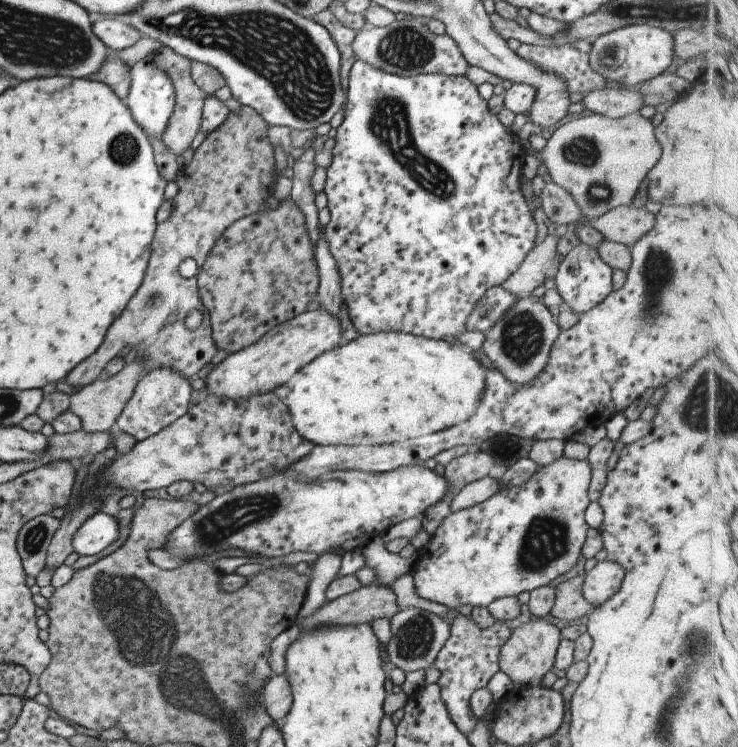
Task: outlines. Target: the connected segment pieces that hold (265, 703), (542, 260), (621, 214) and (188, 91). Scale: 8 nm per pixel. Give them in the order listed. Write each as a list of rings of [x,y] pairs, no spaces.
[[[270,674],[270,679],[263,686],[259,696],[260,703],[270,718],[281,723],[293,703],[291,686],[285,674]]]
[[[547,235],[540,244],[534,245],[526,255],[518,270],[501,285],[503,289],[519,297],[531,296],[532,290],[546,280],[546,266],[558,265],[563,256],[556,251],[559,238]]]
[[[619,206],[606,214],[591,220],[592,225],[601,232],[606,241],[625,244],[631,248],[636,244],[655,223],[655,215],[646,208]]]
[[[162,45],[157,51],[148,55],[147,60],[153,63],[161,71],[164,71],[171,79],[175,92],[175,105],[170,117],[167,129],[162,138],[167,148],[176,156],[182,154],[201,130],[201,114],[207,95],[202,92],[191,77],[192,61],[176,54],[171,48]]]

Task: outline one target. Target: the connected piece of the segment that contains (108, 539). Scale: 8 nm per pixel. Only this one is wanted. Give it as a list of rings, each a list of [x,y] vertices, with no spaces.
[[[98,512],[88,517],[73,538],[74,551],[80,556],[100,554],[120,534],[120,524],[114,515]]]

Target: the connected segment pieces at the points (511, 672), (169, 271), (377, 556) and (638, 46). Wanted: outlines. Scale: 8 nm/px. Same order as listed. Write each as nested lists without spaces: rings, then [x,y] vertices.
[[[528,621],[511,632],[510,638],[499,652],[500,670],[510,678],[517,688],[538,688],[542,678],[555,666],[555,656],[561,641],[560,630],[547,622]]]
[[[242,105],[238,113],[229,111],[227,119],[216,130],[208,133],[195,149],[192,161],[181,167],[176,181],[178,192],[172,199],[172,214],[167,220],[157,224],[152,241],[152,254],[142,286],[138,288],[136,296],[132,296],[124,312],[107,330],[103,343],[67,374],[65,379],[68,383],[78,384],[78,390],[89,385],[99,378],[100,371],[107,363],[128,346],[136,350],[136,361],[148,363],[148,366],[154,369],[171,367],[186,379],[194,379],[216,356],[219,348],[211,335],[208,309],[199,297],[197,276],[182,277],[178,273],[178,265],[186,258],[192,258],[201,267],[216,241],[233,222],[269,210],[266,200],[273,194],[270,192],[270,186],[275,184],[277,169],[274,151],[267,136],[267,126],[268,122],[253,108]]]
[[[381,536],[374,537],[362,549],[362,553],[367,558],[366,565],[375,568],[378,572],[378,578],[373,584],[388,585],[389,587],[393,580],[410,572],[416,558],[416,552],[408,559],[401,558],[398,554],[389,553]]]
[[[632,25],[600,35],[591,44],[590,68],[607,81],[618,82],[626,89],[662,74],[674,60],[673,35],[650,25]]]

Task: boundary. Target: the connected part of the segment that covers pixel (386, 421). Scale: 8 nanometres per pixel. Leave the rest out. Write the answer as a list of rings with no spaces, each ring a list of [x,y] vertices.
[[[386,331],[359,336],[348,343],[340,343],[328,352],[318,355],[311,363],[296,372],[286,384],[290,393],[285,401],[292,415],[293,427],[300,433],[302,438],[313,442],[315,445],[356,445],[368,447],[370,445],[391,445],[401,443],[408,438],[424,437],[440,430],[444,431],[454,425],[468,420],[481,403],[485,391],[486,371],[479,360],[472,355],[469,349],[462,344],[449,344],[440,339],[427,339],[416,335],[404,334],[403,332]]]

